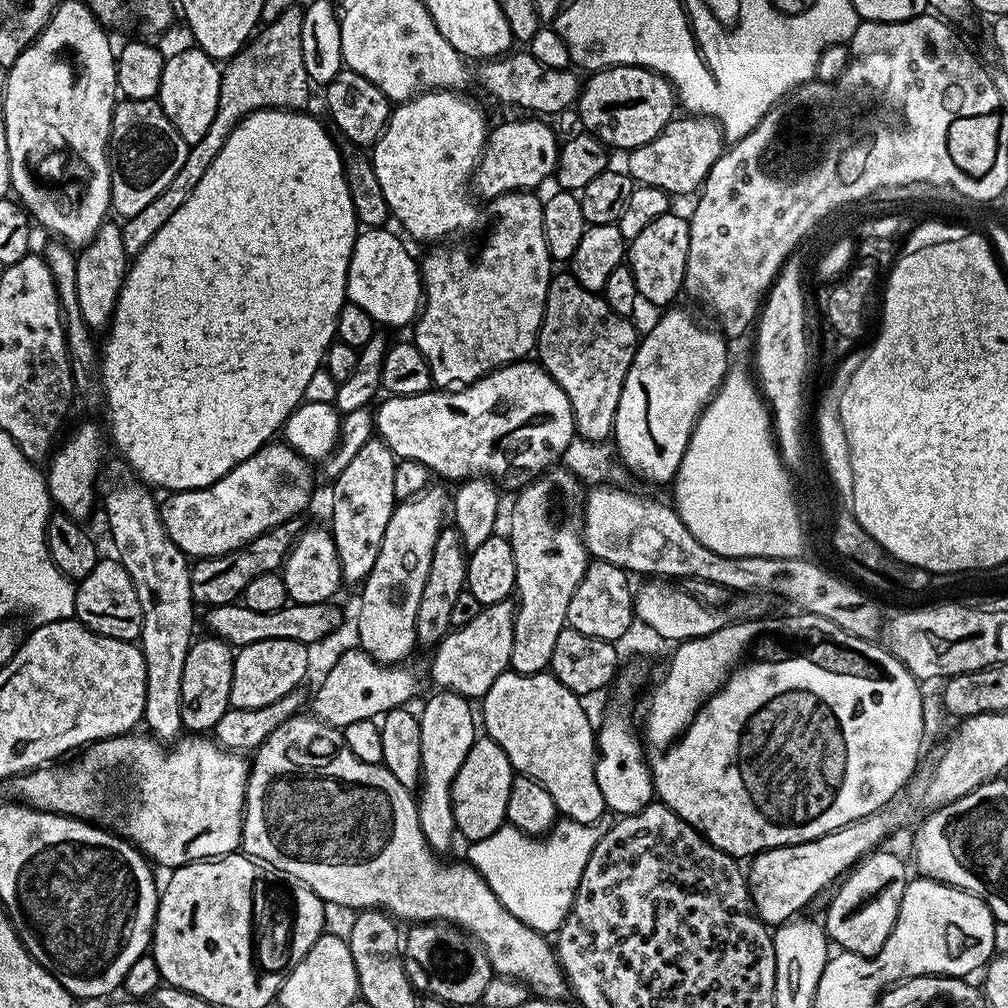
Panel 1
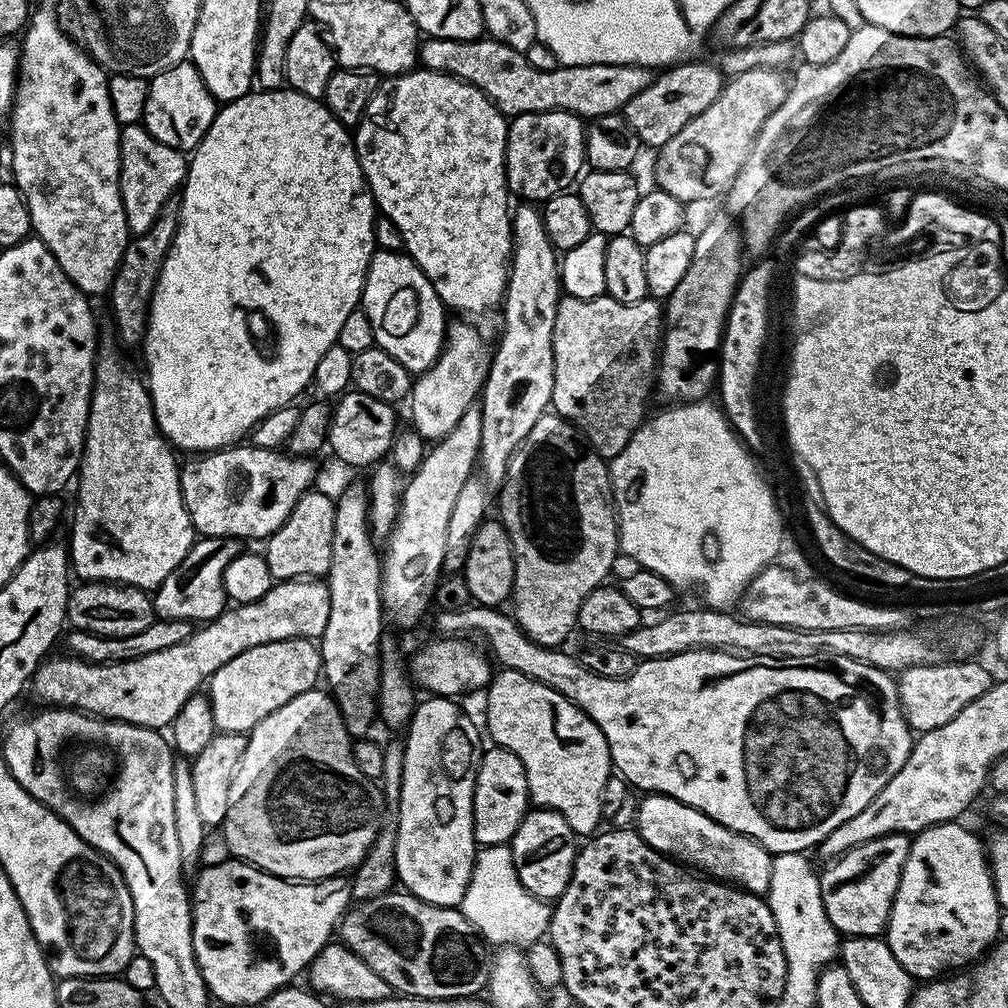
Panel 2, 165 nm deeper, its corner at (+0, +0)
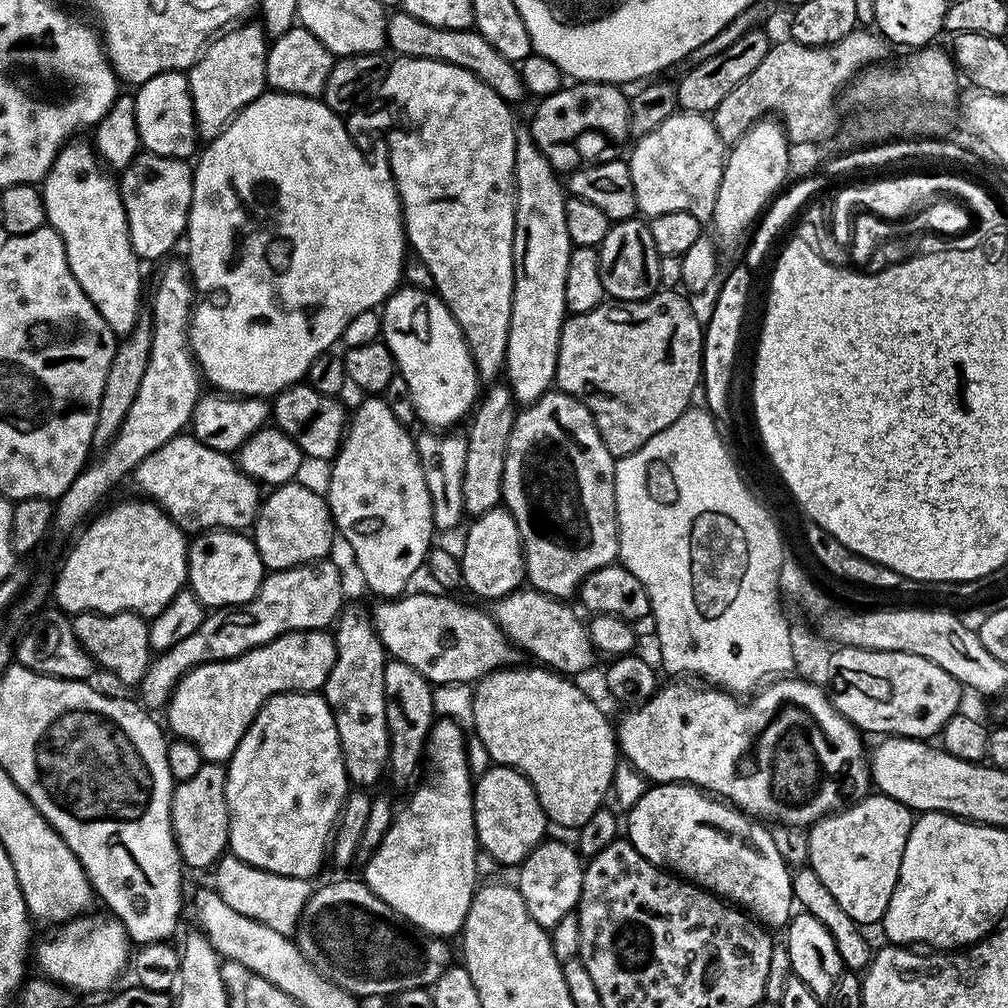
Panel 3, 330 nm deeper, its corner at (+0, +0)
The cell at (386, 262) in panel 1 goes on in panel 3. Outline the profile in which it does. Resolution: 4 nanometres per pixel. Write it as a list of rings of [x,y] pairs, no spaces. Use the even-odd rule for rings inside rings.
[[[407,286],[397,288],[382,305],[382,339],[394,354],[398,375],[406,378],[406,382],[410,386],[417,417],[421,421],[425,420],[428,423],[425,425],[429,429],[451,429],[453,426],[459,425],[456,423],[460,419],[463,421],[473,411],[478,400],[476,367],[470,358],[470,350],[466,346],[458,322],[454,322],[450,310],[441,302],[435,291]]]

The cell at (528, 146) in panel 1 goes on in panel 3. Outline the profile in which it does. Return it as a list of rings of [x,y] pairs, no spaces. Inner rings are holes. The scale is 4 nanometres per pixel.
[[[572,82],[560,88],[554,94],[543,97],[532,116],[530,131],[538,150],[546,156],[550,166],[557,174],[567,174],[581,167],[585,162],[601,164],[607,160],[615,160],[621,155],[624,143],[630,140],[632,127],[628,117],[627,95],[623,96],[621,89],[614,84],[599,82]]]

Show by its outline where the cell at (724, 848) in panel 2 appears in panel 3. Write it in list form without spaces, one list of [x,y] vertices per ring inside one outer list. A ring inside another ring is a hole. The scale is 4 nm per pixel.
[[[656,782],[645,789],[632,808],[627,809],[626,816],[628,816],[628,824],[626,820],[627,840],[636,847],[638,854],[642,854],[642,858],[646,858],[650,863],[658,864],[665,870],[671,870],[675,875],[695,884],[697,888],[703,888],[705,892],[713,893],[725,901],[739,906],[743,911],[751,914],[769,929],[783,929],[788,921],[792,919],[794,915],[794,897],[792,894],[792,872],[790,867],[788,868],[787,862],[784,861],[784,856],[780,853],[780,848],[776,845],[775,838],[764,829],[767,827],[763,823],[757,822],[753,817],[741,812],[739,808],[733,808],[731,804],[723,799],[717,798],[701,789],[693,788],[691,784],[681,784],[679,782],[661,784]]]

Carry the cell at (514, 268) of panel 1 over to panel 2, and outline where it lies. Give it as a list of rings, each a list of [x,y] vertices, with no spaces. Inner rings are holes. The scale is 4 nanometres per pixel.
[[[456,318],[453,324],[451,321],[444,333],[444,348],[438,354],[438,358],[432,363],[432,367],[413,379],[410,393],[410,424],[425,441],[435,442],[450,434],[458,418],[462,418],[462,414],[466,414],[468,407],[477,403],[478,397],[483,393],[488,377],[490,352],[489,349],[484,349],[484,340],[472,324],[475,323],[464,318]]]

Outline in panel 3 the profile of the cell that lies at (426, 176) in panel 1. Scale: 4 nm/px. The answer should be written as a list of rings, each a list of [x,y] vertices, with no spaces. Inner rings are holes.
[[[396,58],[387,65],[384,80],[378,92],[384,101],[380,109],[373,114],[372,120],[382,127],[388,128],[388,157],[386,163],[392,171],[396,189],[400,195],[400,210],[404,213],[404,230],[411,251],[417,252],[426,262],[430,274],[434,274],[434,291],[450,310],[454,322],[464,335],[466,346],[470,350],[470,358],[476,367],[476,375],[481,385],[497,383],[506,362],[506,346],[510,338],[510,314],[512,313],[512,291],[514,290],[514,262],[512,261],[512,243],[514,242],[514,222],[516,221],[516,179],[514,178],[514,150],[516,149],[517,125],[512,124],[512,112],[509,101],[503,100],[486,82],[479,80],[470,70],[462,70],[458,66],[450,66],[437,60],[419,60],[418,58]]]

